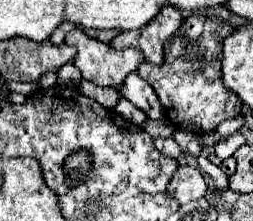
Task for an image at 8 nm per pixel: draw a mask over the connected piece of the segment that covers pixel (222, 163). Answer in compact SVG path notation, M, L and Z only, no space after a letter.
M212 153L208 159L212 159L212 161L214 161L226 175L232 175L232 173L236 171L236 161L232 161L232 157L230 157L230 159L220 159L218 155Z

